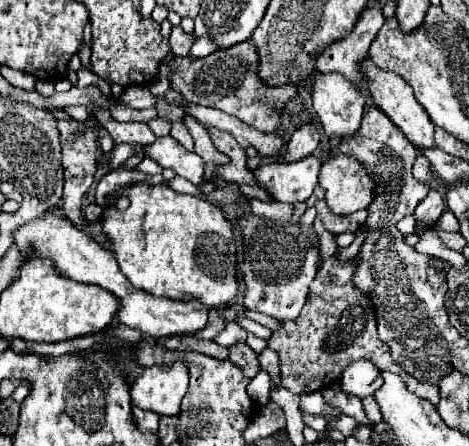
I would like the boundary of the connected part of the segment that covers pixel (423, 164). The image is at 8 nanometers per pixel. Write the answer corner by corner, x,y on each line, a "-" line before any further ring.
422,154
416,158
412,172
414,172
414,178
416,178
416,180
420,180
420,182
430,182
430,180
432,180
430,162
428,162
428,160
426,160
426,156
422,156

